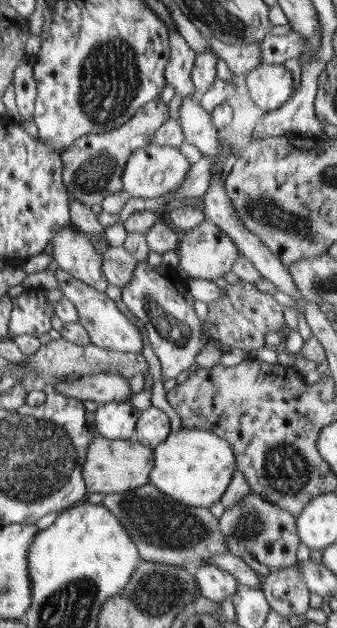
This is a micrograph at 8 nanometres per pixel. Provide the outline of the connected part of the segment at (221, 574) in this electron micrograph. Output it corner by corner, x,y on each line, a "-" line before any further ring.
204,564
194,573
200,595
221,603
227,597
231,597
237,590
239,583
228,570
217,567
217,565

